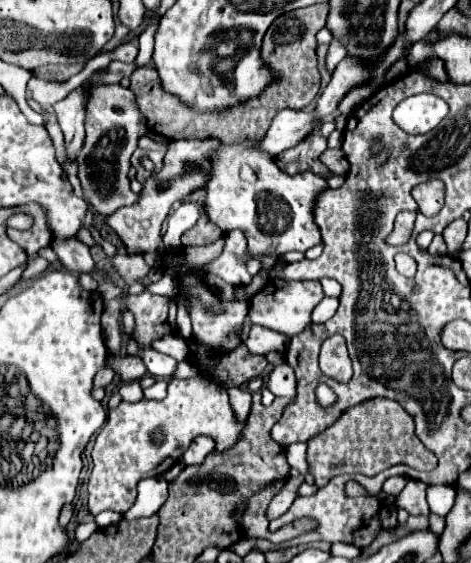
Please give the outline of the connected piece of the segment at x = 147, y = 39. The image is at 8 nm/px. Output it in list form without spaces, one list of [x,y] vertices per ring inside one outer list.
[[[155,18],[153,23],[148,25],[144,32],[141,32],[141,36],[139,36],[139,54],[137,54],[135,62],[133,62],[135,66],[147,64],[149,58],[153,56],[153,38],[155,38],[159,21],[159,18]]]

